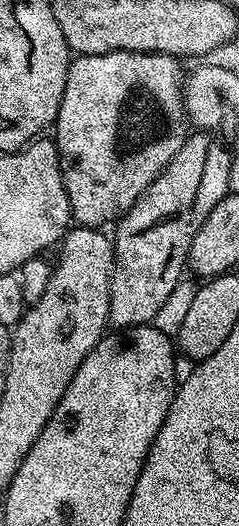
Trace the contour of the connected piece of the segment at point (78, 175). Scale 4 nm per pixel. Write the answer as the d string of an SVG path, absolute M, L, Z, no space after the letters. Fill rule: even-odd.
M121 49L116 53L102 53L101 55L82 55L76 56L72 60L67 78L65 79L65 95L63 101L59 105L59 114L53 126L53 140L57 151L59 152L59 166L63 172L63 182L65 183L65 191L69 195L71 203L71 213L74 220L83 227L103 227L106 221L114 222L120 215L129 212L133 207L135 200L150 187L153 179L157 179L157 175L161 175L161 171L166 165L181 151L181 147L187 142L189 136L189 120L187 115L186 104L179 109L184 101L175 101L175 69L180 65L176 58L165 53L130 53ZM131 89L147 89L147 109L151 112L151 138L143 141L140 145L135 145L131 150L127 150L123 146L123 108L127 105L127 100L131 97Z

